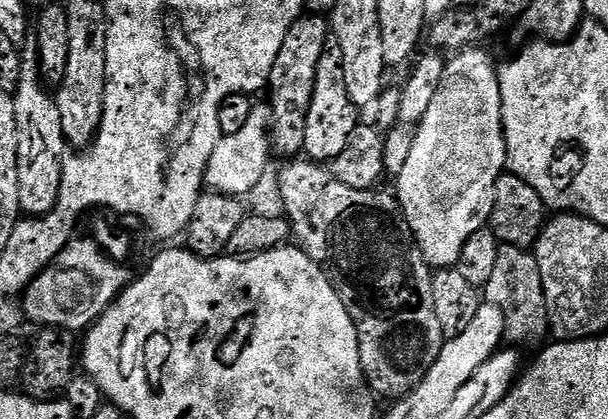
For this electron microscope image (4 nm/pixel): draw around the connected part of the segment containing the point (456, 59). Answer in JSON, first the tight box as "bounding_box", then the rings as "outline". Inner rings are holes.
{"bounding_box":[396,48,507,270],"outline":[[[464,48],[446,60],[440,90],[436,90],[428,114],[417,125],[408,162],[396,178],[398,205],[434,270],[453,269],[464,242],[489,225],[496,182],[507,171],[498,68],[484,49]]]}

